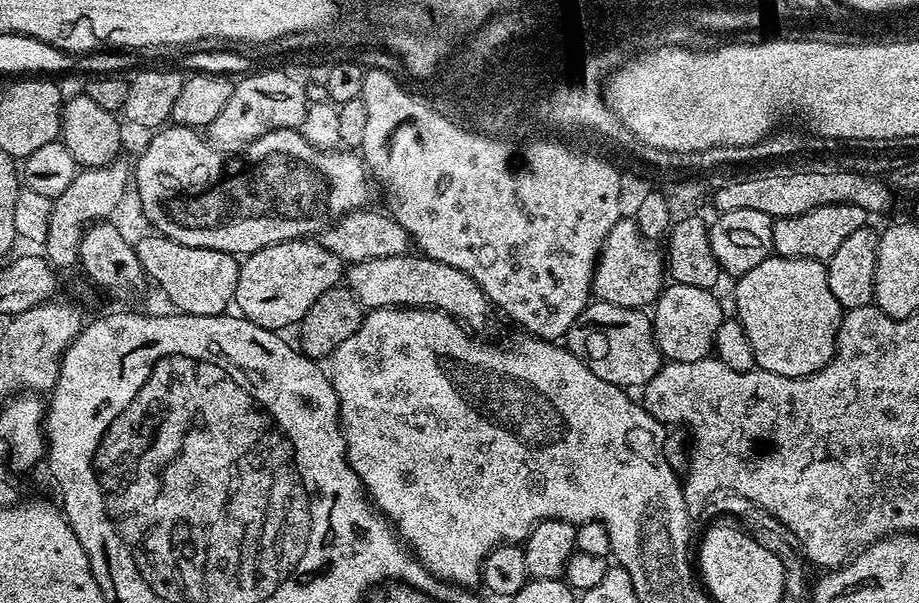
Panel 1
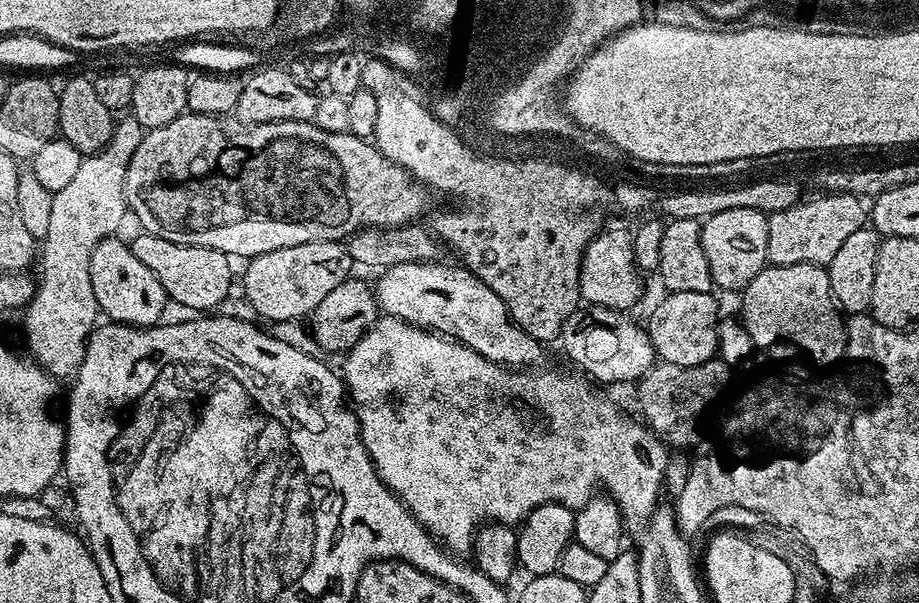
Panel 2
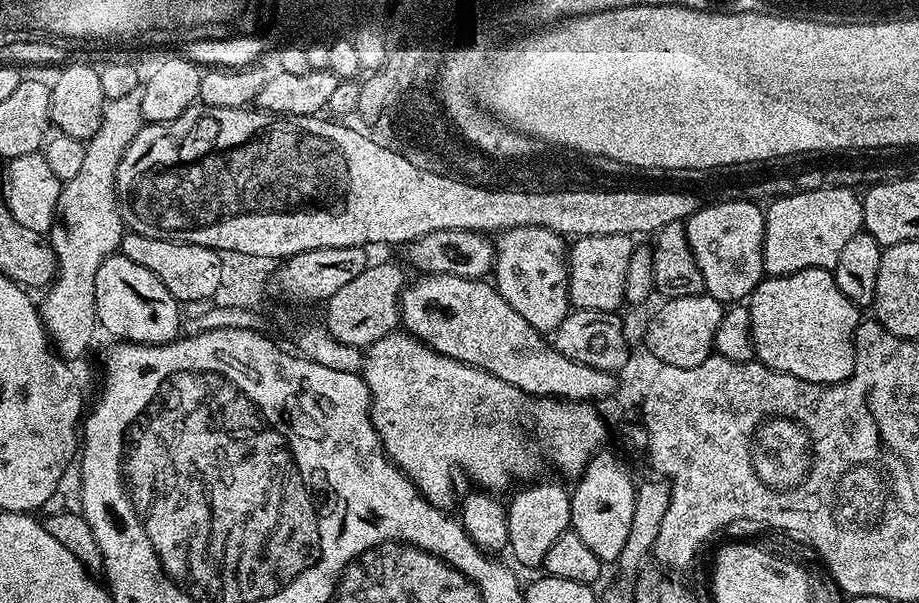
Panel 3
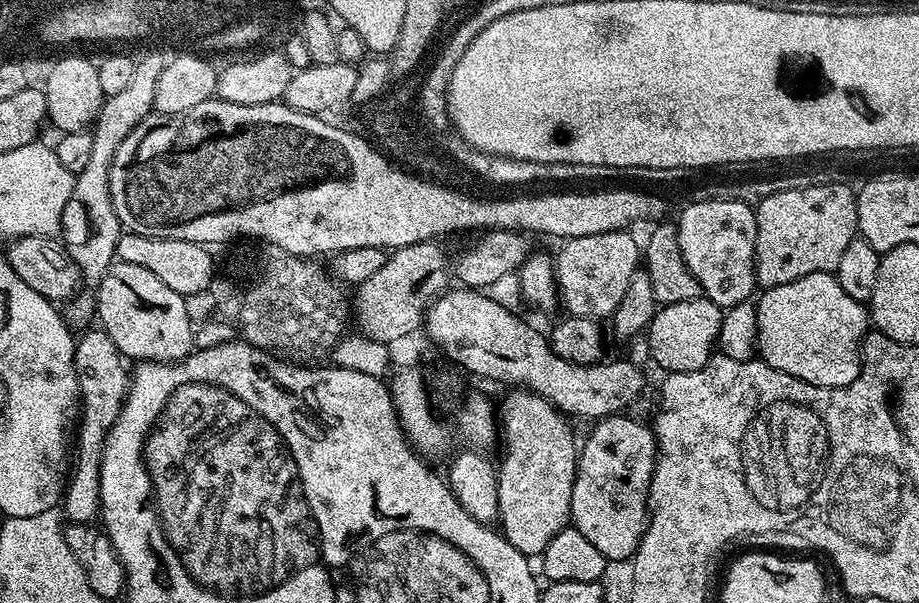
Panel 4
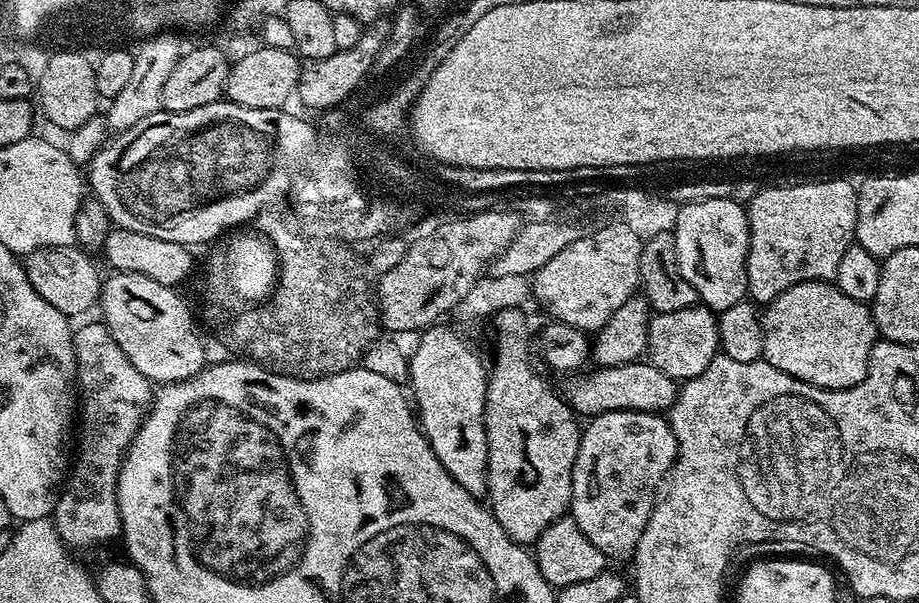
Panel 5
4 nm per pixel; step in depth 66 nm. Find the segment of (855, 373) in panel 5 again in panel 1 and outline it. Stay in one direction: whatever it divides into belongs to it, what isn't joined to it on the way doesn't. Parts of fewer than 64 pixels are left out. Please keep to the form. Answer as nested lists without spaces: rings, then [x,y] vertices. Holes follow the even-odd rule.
[[[775,254],[767,256],[754,270],[744,272],[736,283],[735,319],[746,330],[750,346],[754,346],[756,368],[783,376],[809,376],[822,370],[836,353],[836,339],[840,329],[842,309],[838,298],[830,294],[827,267],[819,260],[786,258]]]

